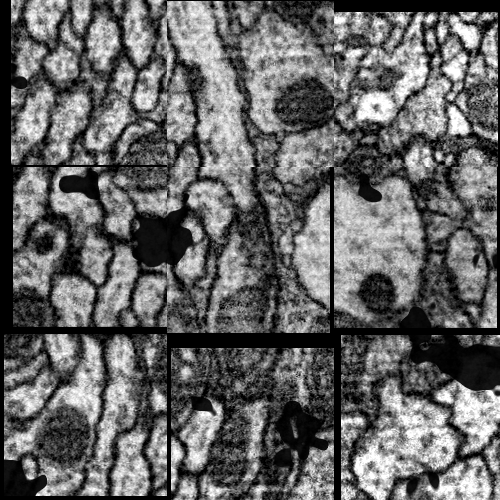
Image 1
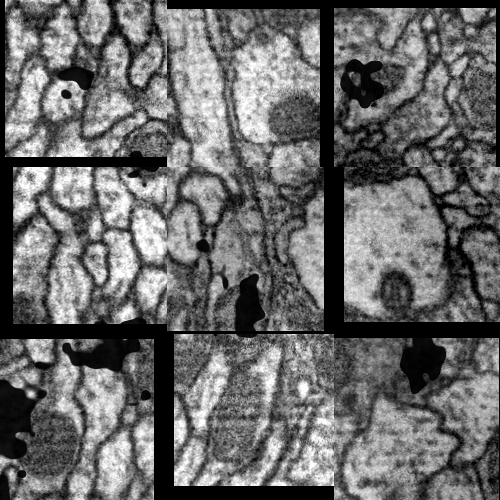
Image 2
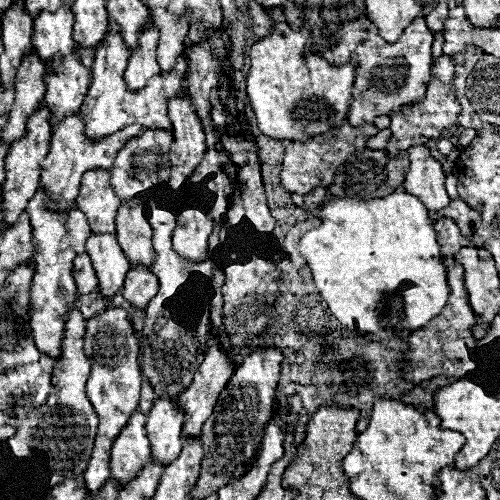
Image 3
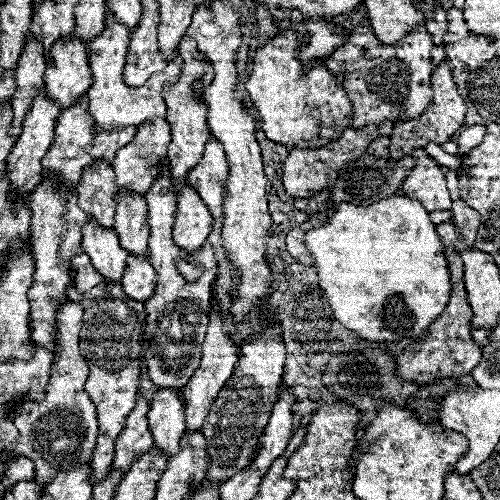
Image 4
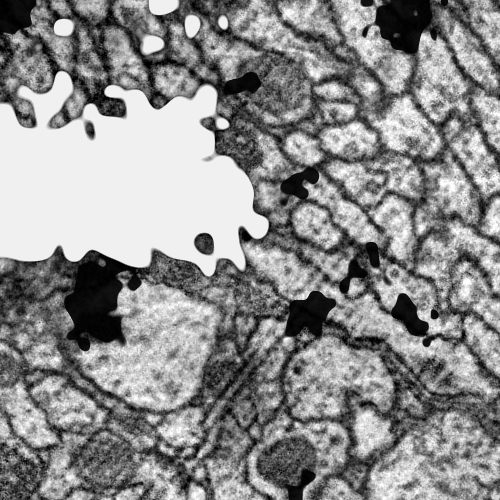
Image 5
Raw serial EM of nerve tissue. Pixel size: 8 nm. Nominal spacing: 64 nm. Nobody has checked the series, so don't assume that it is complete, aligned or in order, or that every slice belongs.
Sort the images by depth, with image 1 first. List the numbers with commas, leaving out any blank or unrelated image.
1, 2, 3, 4, 5

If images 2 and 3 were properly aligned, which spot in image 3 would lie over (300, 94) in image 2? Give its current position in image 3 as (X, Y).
(314, 86)

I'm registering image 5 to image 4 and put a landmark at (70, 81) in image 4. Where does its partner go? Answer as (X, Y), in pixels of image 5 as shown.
(495, 216)

